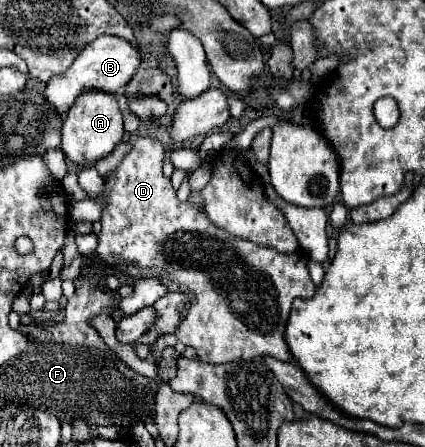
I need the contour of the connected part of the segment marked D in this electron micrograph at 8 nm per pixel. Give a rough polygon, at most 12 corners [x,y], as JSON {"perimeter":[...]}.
{"perimeter":[[139,137],[105,181],[97,255],[183,291],[197,355],[291,361],[301,251],[215,227]]}

